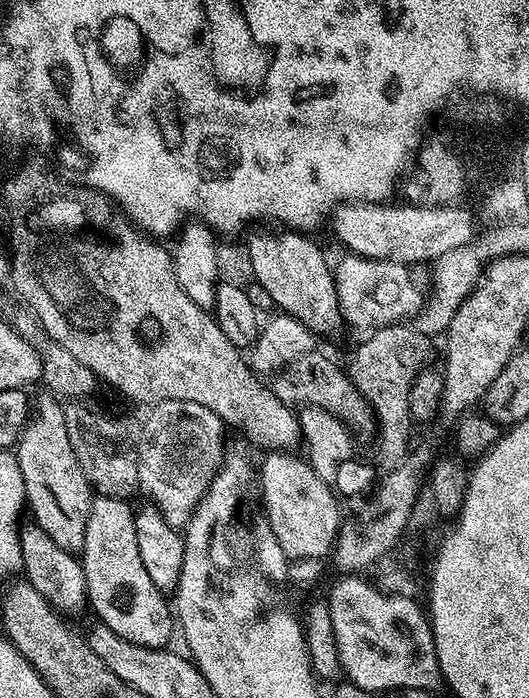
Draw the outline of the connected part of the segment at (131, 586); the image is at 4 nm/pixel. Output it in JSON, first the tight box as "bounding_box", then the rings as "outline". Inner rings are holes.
{"bounding_box":[82,495,174,648],"outline":[[[97,495],[90,506],[90,518],[86,518],[86,534],[84,535],[84,551],[82,553],[82,563],[84,573],[86,574],[86,586],[88,587],[88,604],[90,608],[96,611],[95,619],[99,623],[110,626],[110,630],[114,630],[114,634],[118,634],[122,638],[126,638],[130,642],[134,642],[140,646],[147,648],[163,648],[169,642],[168,639],[172,636],[172,628],[174,632],[174,616],[170,611],[170,604],[166,601],[165,593],[161,592],[158,586],[154,586],[154,582],[150,579],[150,574],[146,570],[146,566],[142,562],[142,554],[138,554],[138,538],[136,537],[136,517],[134,515],[133,505],[128,505],[127,499],[119,496],[101,496]]]}

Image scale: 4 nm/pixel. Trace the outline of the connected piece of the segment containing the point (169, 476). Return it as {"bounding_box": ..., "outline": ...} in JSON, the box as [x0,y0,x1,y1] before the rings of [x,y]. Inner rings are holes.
{"bounding_box":[139,399,226,530],"outline":[[[166,399],[151,405],[147,418],[141,423],[139,446],[139,489],[145,492],[151,503],[163,513],[173,528],[180,530],[187,525],[198,502],[206,494],[209,482],[223,463],[226,452],[222,430],[223,420],[216,412],[201,403],[186,402],[184,399]]]}

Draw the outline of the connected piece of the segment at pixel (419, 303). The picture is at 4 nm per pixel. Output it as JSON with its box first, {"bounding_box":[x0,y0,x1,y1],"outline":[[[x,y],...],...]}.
{"bounding_box":[334,254,430,330],"outline":[[[355,254],[346,255],[344,261],[334,268],[336,289],[340,299],[340,312],[345,321],[356,328],[375,330],[385,324],[408,322],[423,309],[426,303],[426,289],[430,280],[415,267],[396,264],[390,260],[368,259]]]}

